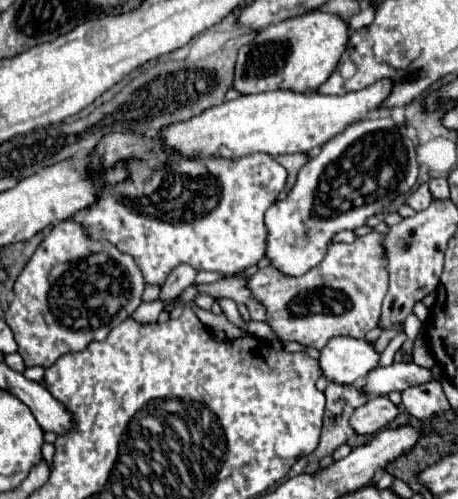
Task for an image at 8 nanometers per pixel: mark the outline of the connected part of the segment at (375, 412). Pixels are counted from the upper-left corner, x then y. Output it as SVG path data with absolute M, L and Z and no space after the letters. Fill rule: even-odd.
M371 397L351 415L351 427L361 435L373 435L387 427L399 415L399 407L385 397Z

